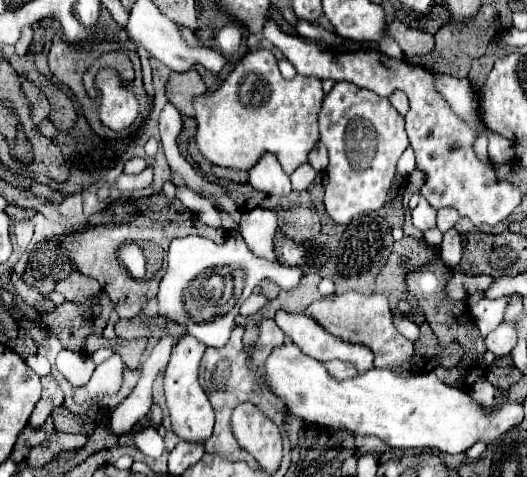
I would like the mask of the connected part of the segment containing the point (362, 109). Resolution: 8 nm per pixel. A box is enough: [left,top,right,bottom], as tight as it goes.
[318,82,408,224]

